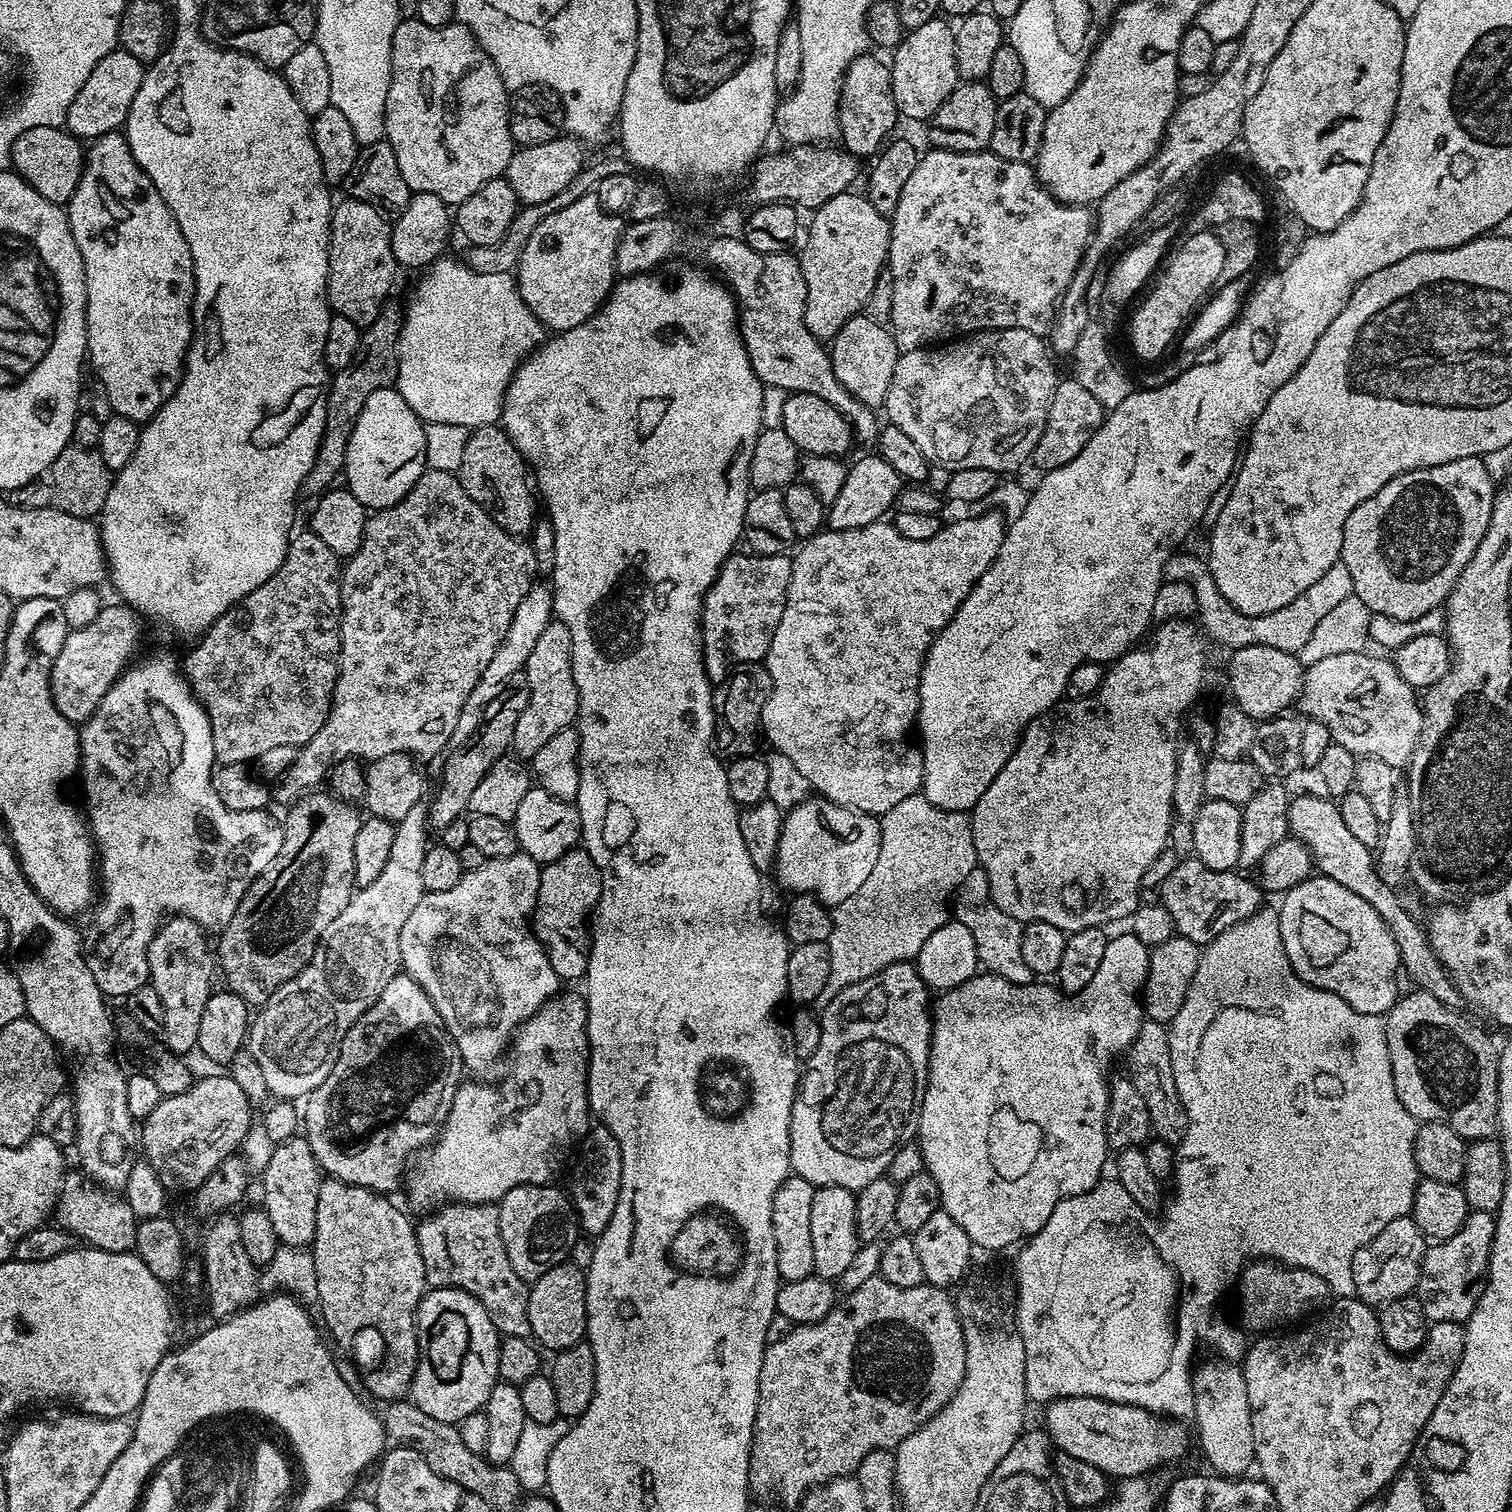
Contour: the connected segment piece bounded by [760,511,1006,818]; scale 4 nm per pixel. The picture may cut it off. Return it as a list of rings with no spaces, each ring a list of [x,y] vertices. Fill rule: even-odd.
[[[984,512],[981,516],[968,516],[965,520],[954,521],[953,524],[945,523],[938,530],[938,534],[934,534],[934,538],[926,542],[910,542],[910,538],[902,538],[902,534],[898,534],[895,523],[877,522],[861,528],[821,530],[816,535],[807,537],[795,549],[786,606],[782,610],[782,618],[778,618],[778,630],[774,630],[774,638],[770,642],[766,657],[772,689],[770,698],[766,698],[766,706],[762,706],[760,726],[763,735],[768,735],[769,742],[773,744],[771,747],[786,754],[786,758],[790,758],[790,762],[794,762],[794,766],[798,766],[798,770],[806,774],[813,789],[825,800],[832,800],[843,808],[853,809],[865,816],[879,818],[894,810],[894,806],[898,806],[902,798],[910,798],[923,789],[924,749],[920,747],[914,735],[914,725],[920,710],[920,675],[924,669],[924,661],[928,659],[932,637],[952,621],[954,614],[962,606],[973,586],[986,574],[1002,546],[1006,520],[997,512]]]

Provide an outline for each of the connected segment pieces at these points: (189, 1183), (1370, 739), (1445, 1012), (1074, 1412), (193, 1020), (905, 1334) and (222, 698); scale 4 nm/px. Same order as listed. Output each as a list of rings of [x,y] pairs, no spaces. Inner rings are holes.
[[[230,1074],[193,1079],[192,1085],[182,1090],[182,1094],[165,1096],[151,1112],[150,1118],[146,1118],[139,1125],[138,1144],[141,1149],[144,1147],[143,1159],[153,1167],[164,1188],[173,1193],[191,1193],[210,1178],[226,1157],[233,1155],[243,1145],[244,1135],[248,1133],[249,1125],[254,1122],[252,1108],[253,1101],[246,1098],[242,1088],[238,1086],[238,1082],[234,1082]]]
[[[1367,651],[1335,654],[1330,658],[1307,665],[1304,684],[1300,688],[1298,708],[1309,720],[1322,722],[1330,730],[1332,742],[1346,746],[1357,758],[1371,758],[1386,762],[1394,770],[1400,770],[1411,761],[1416,744],[1422,734],[1424,710],[1418,699],[1417,689],[1410,687],[1406,678],[1398,674],[1391,659],[1383,660],[1380,656],[1367,656]]]
[[[1411,991],[1397,999],[1384,1020],[1398,1100],[1418,1122],[1442,1122],[1466,1142],[1495,1137],[1498,1132],[1498,1044],[1474,1021],[1467,1020],[1463,1011],[1438,1002],[1429,992]]]
[[[1067,1396],[1051,1401],[1044,1412],[1044,1424],[1049,1441],[1059,1451],[1070,1454],[1070,1458],[1082,1458],[1082,1462],[1090,1462],[1090,1466],[1098,1466],[1110,1478],[1131,1478],[1144,1476],[1155,1470],[1159,1464],[1167,1460],[1180,1460],[1188,1452],[1188,1432],[1183,1423],[1175,1419],[1161,1418],[1155,1412],[1147,1412],[1133,1404],[1123,1404],[1113,1400],[1103,1400],[1093,1396]]]
[[[172,916],[161,923],[148,947],[148,979],[152,988],[158,990],[158,998],[162,998],[162,1044],[169,1052],[185,1054],[196,1048],[202,1010],[206,1010],[206,1002],[214,991],[214,956],[208,953],[204,939],[204,930],[190,918]]]
[[[877,1274],[870,1282],[862,1282],[858,1290],[847,1293],[837,1303],[835,1308],[813,1324],[797,1324],[790,1334],[773,1339],[764,1349],[762,1370],[758,1378],[758,1406],[752,1427],[752,1449],[748,1463],[748,1486],[751,1495],[756,1498],[775,1498],[781,1505],[795,1506],[803,1500],[807,1492],[819,1488],[821,1484],[830,1482],[839,1476],[850,1476],[857,1466],[870,1454],[879,1448],[895,1449],[914,1430],[918,1430],[938,1410],[942,1410],[954,1398],[958,1386],[962,1386],[962,1378],[966,1374],[966,1342],[960,1325],[960,1315],[956,1312],[956,1301],[947,1288],[935,1288],[927,1282],[918,1286],[893,1286]]]
[[[311,530],[299,532],[297,531],[289,539],[284,561],[282,566],[278,566],[276,573],[270,578],[266,578],[266,582],[262,582],[262,586],[258,586],[258,590],[254,590],[249,596],[245,596],[229,612],[218,617],[208,627],[208,631],[195,641],[195,643],[197,642],[196,648],[190,649],[188,657],[182,660],[184,679],[192,687],[196,701],[203,706],[210,718],[210,730],[214,738],[214,754],[216,755],[217,765],[247,765],[248,760],[259,761],[260,756],[266,754],[266,750],[271,750],[277,746],[294,746],[299,749],[306,742],[310,742],[310,738],[314,738],[314,734],[318,734],[318,730],[322,730],[322,726],[328,717],[334,686],[340,669],[340,578],[342,560],[341,557],[334,554],[334,550],[330,550],[330,546],[326,546],[326,542],[322,542],[322,538],[318,538],[318,534],[314,534]]]

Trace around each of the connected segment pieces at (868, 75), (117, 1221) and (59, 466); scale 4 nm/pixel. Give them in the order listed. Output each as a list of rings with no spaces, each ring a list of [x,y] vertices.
[[[873,54],[854,58],[844,75],[838,106],[839,143],[843,151],[857,158],[872,158],[893,135],[898,121],[896,103],[892,93],[892,69]]]
[[[69,1171],[60,1187],[54,1209],[54,1220],[71,1236],[85,1245],[107,1252],[130,1252],[135,1249],[135,1232],[138,1219],[126,1200],[118,1194],[109,1194],[95,1184],[83,1171]]]
[[[69,446],[26,487],[17,488],[11,493],[10,499],[20,508],[49,508],[75,516],[96,518],[104,509],[106,494],[110,494],[113,479],[114,473],[108,469],[106,462],[102,462],[102,454],[95,448]]]

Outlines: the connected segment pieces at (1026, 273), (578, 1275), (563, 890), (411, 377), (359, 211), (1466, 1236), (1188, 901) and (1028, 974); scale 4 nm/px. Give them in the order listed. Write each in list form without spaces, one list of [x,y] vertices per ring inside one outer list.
[[[933,147],[932,152],[924,152],[920,160],[914,166],[914,174],[910,174],[909,181],[906,182],[905,188],[902,190],[902,198],[898,198],[898,206],[894,210],[894,214],[890,218],[892,229],[890,230],[890,246],[888,247],[888,263],[887,271],[892,273],[892,281],[894,282],[894,306],[892,307],[892,319],[890,321],[890,331],[896,340],[897,349],[900,352],[912,352],[916,348],[927,348],[929,346],[939,345],[941,342],[951,341],[953,338],[963,338],[969,334],[978,332],[991,332],[997,328],[1017,328],[1018,330],[1026,330],[1033,332],[1041,338],[1047,337],[1052,330],[1052,322],[1056,318],[1056,310],[1060,302],[1061,296],[1068,288],[1068,283],[1074,278],[1074,274],[1080,269],[1080,262],[1084,259],[1084,252],[1088,248],[1088,244],[1092,241],[1094,231],[1094,216],[1087,207],[1079,204],[1064,204],[1061,200],[1052,197],[1052,193],[1040,183],[1036,176],[1036,169],[1028,162],[1010,162],[1006,158],[996,155],[991,150],[982,152],[951,152],[945,148]]]
[[[565,1262],[546,1270],[542,1278],[531,1281],[528,1290],[528,1317],[530,1318],[531,1339],[541,1349],[552,1348],[558,1353],[581,1343],[588,1331],[586,1310],[586,1272],[583,1267],[575,1268],[572,1262]]]
[[[583,846],[572,848],[566,854],[562,854],[562,858],[543,865],[540,869],[536,909],[532,911],[530,923],[533,932],[540,940],[540,945],[544,947],[544,952],[550,958],[550,966],[554,966],[554,974],[558,974],[561,981],[583,981],[588,975],[588,963],[592,949],[592,924],[590,921],[593,919],[596,903],[600,900],[601,894],[602,874],[598,870],[594,858],[590,858],[590,854]]]
[[[441,258],[437,260],[421,275],[425,276],[417,282],[416,293],[408,300],[408,308],[406,307],[404,312],[404,325],[400,327],[400,342],[398,345],[400,361],[398,362],[398,374],[394,387],[397,392],[402,394],[402,398],[406,398],[410,410],[414,410],[414,414],[418,414],[421,420],[427,423],[453,423],[454,426],[462,426],[471,430],[481,428],[487,424],[496,424],[499,421],[501,414],[504,413],[504,395],[508,389],[508,383],[512,380],[512,375],[540,347],[545,339],[546,329],[537,316],[526,306],[526,302],[522,302],[522,294],[516,288],[515,283],[510,282],[509,273],[482,274],[468,267],[467,263],[460,261],[459,264],[456,260],[448,259]]]
[[[344,198],[332,210],[328,245],[328,306],[335,315],[350,318],[362,330],[386,307],[398,265],[390,246],[392,230],[385,213],[364,200]]]
[[[1469,1211],[1466,1222],[1454,1238],[1433,1243],[1425,1251],[1420,1267],[1420,1281],[1415,1297],[1422,1302],[1422,1310],[1432,1324],[1458,1322],[1464,1324],[1474,1314],[1480,1295],[1486,1287],[1490,1250],[1496,1233],[1496,1217],[1491,1212]]]
[[[1184,858],[1174,866],[1158,887],[1158,900],[1170,910],[1175,931],[1203,946],[1218,938],[1230,926],[1250,918],[1262,907],[1262,889],[1255,879],[1247,880],[1239,871],[1210,870],[1200,860]]]
[[[976,867],[966,874],[966,878],[956,888],[954,893],[954,916],[960,919],[962,927],[968,931],[967,935],[978,946],[978,958],[981,965],[991,975],[1001,976],[1015,984],[1033,983],[1034,973],[1026,961],[1022,959],[1022,934],[1024,929],[1021,921],[1010,918],[994,902],[988,885],[988,875],[983,868]]]

